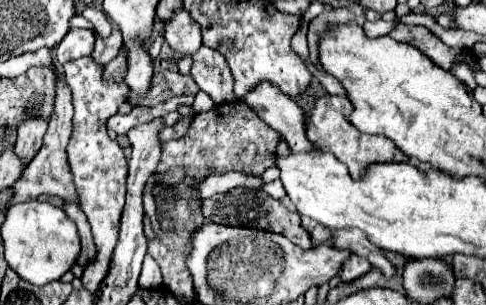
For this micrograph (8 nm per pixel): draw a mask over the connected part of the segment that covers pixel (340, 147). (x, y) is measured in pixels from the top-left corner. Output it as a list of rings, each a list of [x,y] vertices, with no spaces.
[[[340,95],[320,97],[308,121],[308,139],[314,143],[314,147],[318,147],[320,151],[332,153],[338,161],[348,165],[352,177],[362,177],[362,171],[366,171],[366,167],[374,163],[406,163],[408,161],[408,157],[390,139],[380,135],[360,133],[348,119],[350,111],[354,111],[354,107],[350,107],[350,101],[346,97],[340,97]]]

